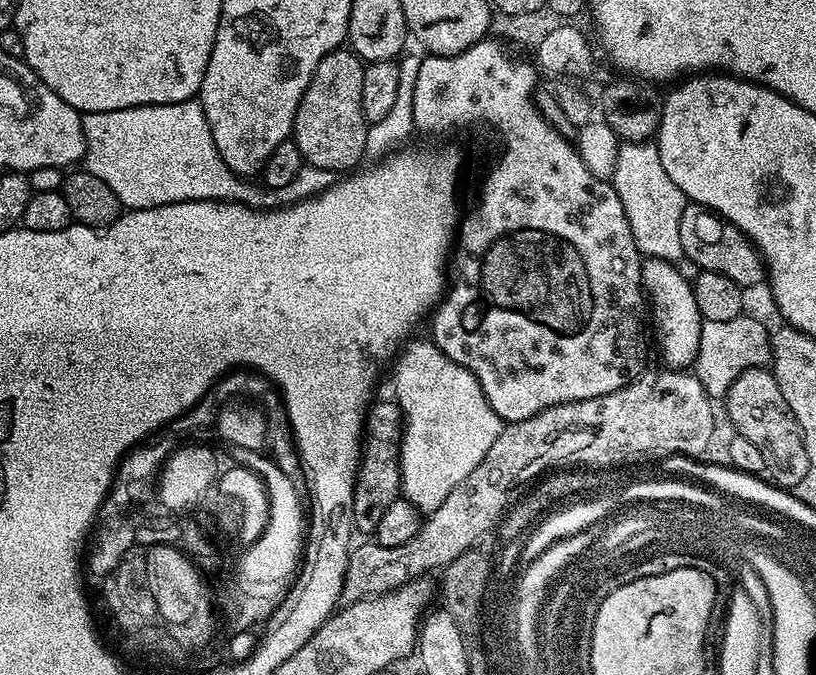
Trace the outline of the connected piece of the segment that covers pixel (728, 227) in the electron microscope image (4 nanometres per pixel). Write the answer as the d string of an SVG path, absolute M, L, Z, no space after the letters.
M685 203L678 234L682 238L684 260L687 263L697 264L697 269L725 275L744 290L749 290L763 280L765 283L766 265L756 245L748 239L746 233L738 230L723 216L716 215L712 209L705 208L703 204Z

